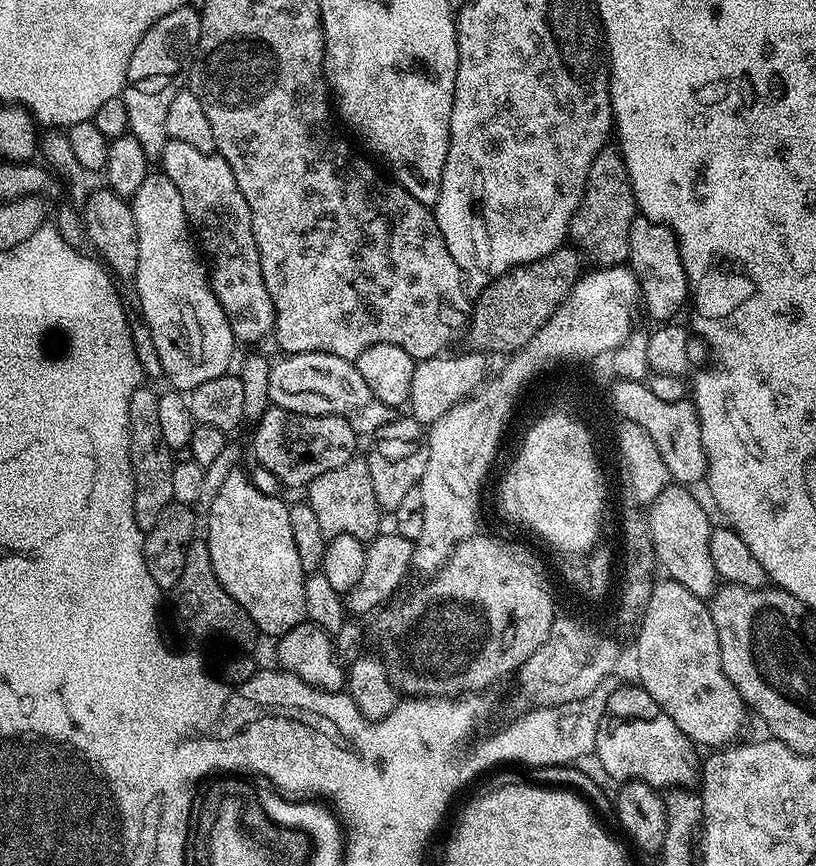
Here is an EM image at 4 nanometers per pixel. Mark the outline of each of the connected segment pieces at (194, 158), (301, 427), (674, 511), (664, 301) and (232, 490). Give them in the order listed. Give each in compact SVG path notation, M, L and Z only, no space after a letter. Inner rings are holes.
M168 140L160 155L161 171L174 182L174 186L180 192L185 216L189 225L195 228L202 246L205 246L208 258L209 281L212 290L217 296L218 302L224 307L226 318L229 319L230 330L233 331L235 339L260 340L264 335L271 333L276 326L276 315L274 314L274 302L270 302L270 290L266 290L266 282L262 278L260 269L260 255L253 241L252 215L246 206L246 200L238 195L236 190L236 179L229 164L217 153L207 153L187 145L186 142Z
M269 406L263 412L259 420L255 421L254 428L256 433L252 436L252 452L256 455L254 458L256 464L266 466L270 474L274 474L280 479L281 485L292 488L307 486L318 474L326 474L326 470L336 470L338 466L344 466L357 455L356 440L358 434L340 416L303 416L288 412L285 408Z
M669 486L652 501L646 512L646 533L651 540L651 551L655 563L665 568L667 579L685 586L696 597L708 600L718 586L718 577L714 560L710 554L710 538L714 527L708 521L704 508L698 501L692 500L687 487Z
M637 215L630 226L630 250L627 263L640 283L640 299L643 311L648 311L656 322L668 322L680 312L680 307L690 300L688 275L682 262L680 247L671 228Z
M235 470L230 473L218 490L213 504L206 509L208 515L208 549L210 562L218 582L254 618L254 626L265 637L279 638L292 627L303 624L306 620L306 590L304 578L306 569L298 558L298 549L294 547L294 530L290 530L289 505L283 504L280 496L267 496L251 482L247 471Z

